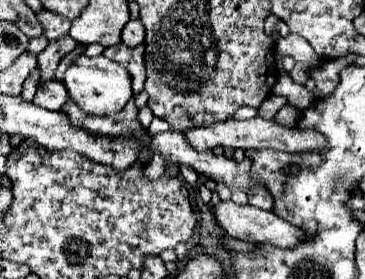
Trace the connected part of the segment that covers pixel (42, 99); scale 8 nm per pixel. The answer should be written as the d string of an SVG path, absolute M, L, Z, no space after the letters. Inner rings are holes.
M48 80L48 82L38 84L38 90L36 90L32 104L46 108L46 110L58 110L64 106L66 100L68 100L68 94L66 94L66 88L62 86L62 82Z

